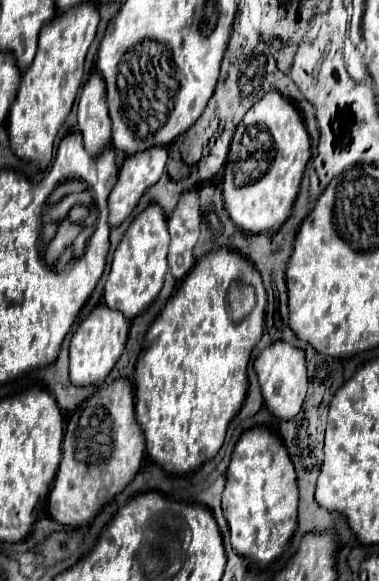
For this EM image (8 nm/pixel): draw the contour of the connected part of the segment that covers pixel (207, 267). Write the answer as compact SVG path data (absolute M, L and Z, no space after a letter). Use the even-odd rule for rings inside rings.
M220 248L196 262L192 272L188 272L186 280L180 282L174 296L168 300L160 318L148 330L146 346L136 362L136 420L144 430L147 457L166 472L194 472L222 448L226 428L246 398L246 370L250 354L264 332L264 308L266 290L260 272L238 252ZM232 280L244 280L256 290L256 306L240 324L226 318L226 294Z

